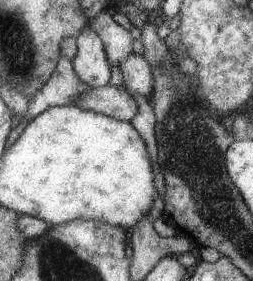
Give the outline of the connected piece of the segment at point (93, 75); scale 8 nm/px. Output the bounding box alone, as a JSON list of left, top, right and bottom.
[74,25,111,88]

